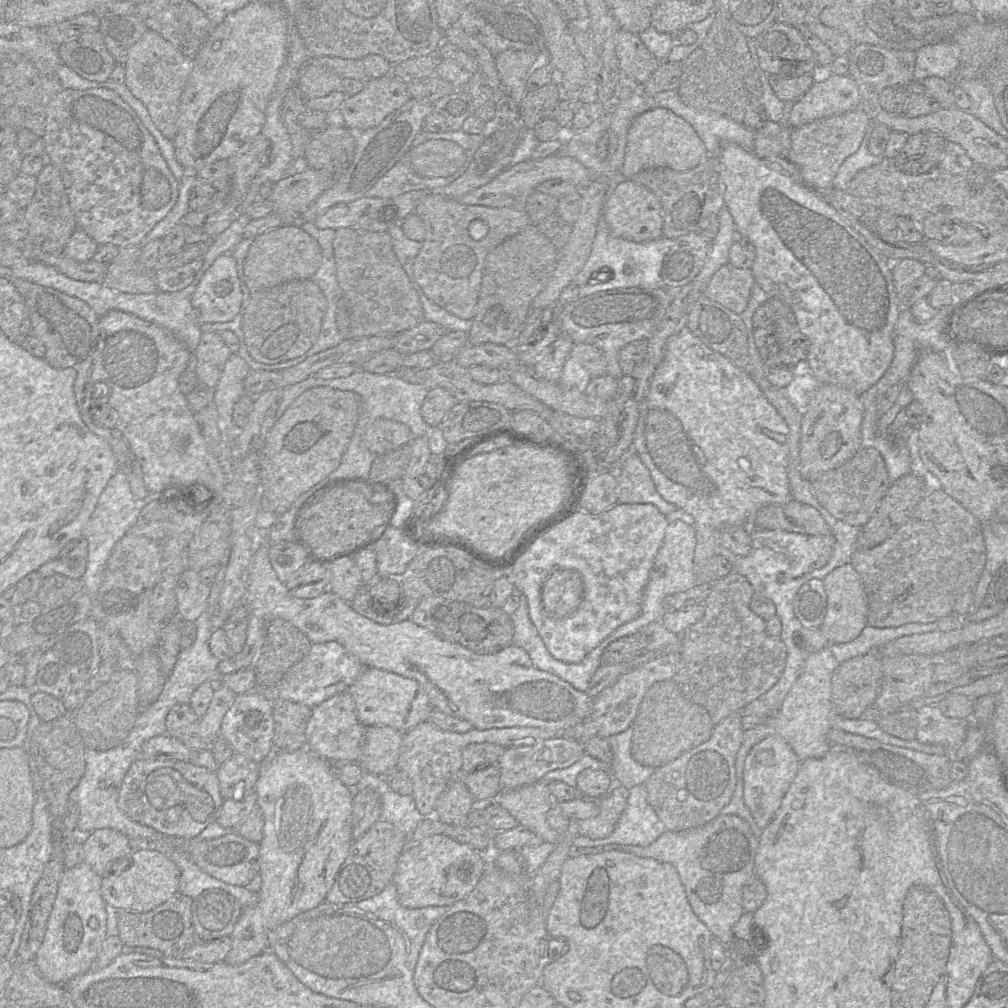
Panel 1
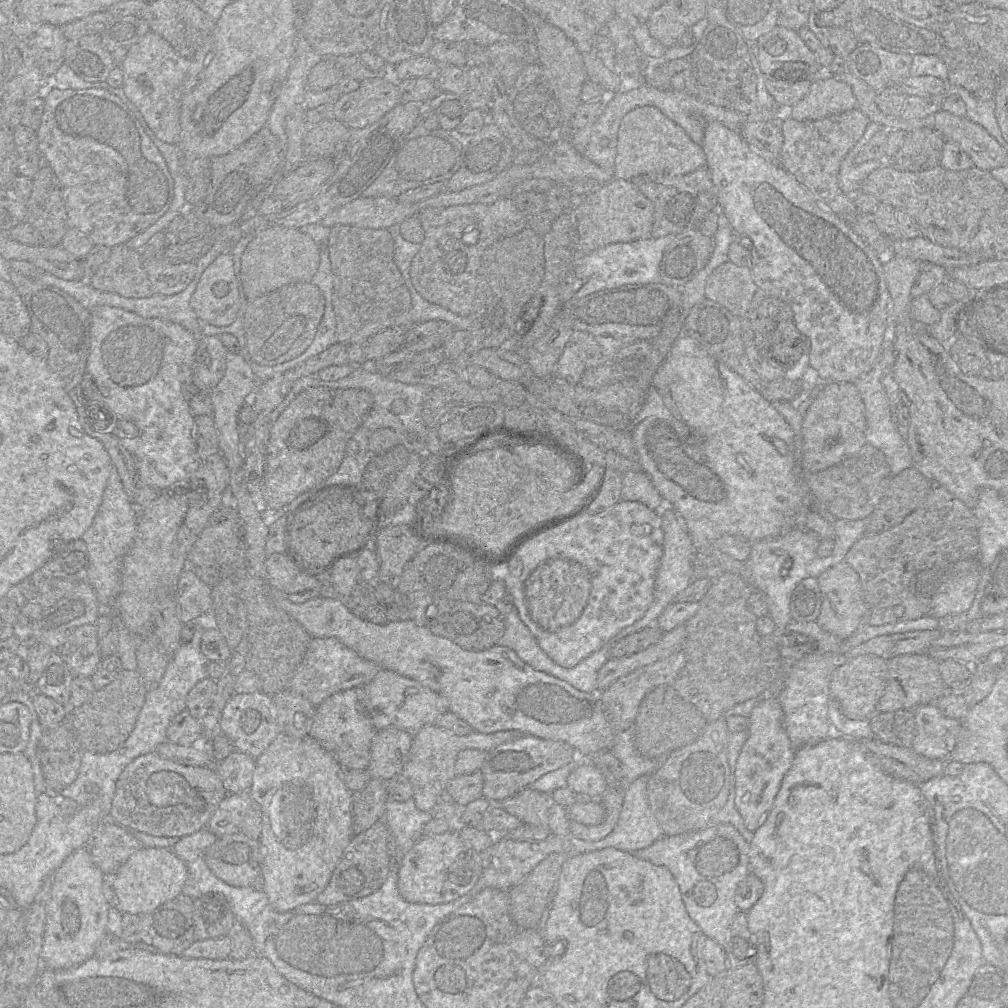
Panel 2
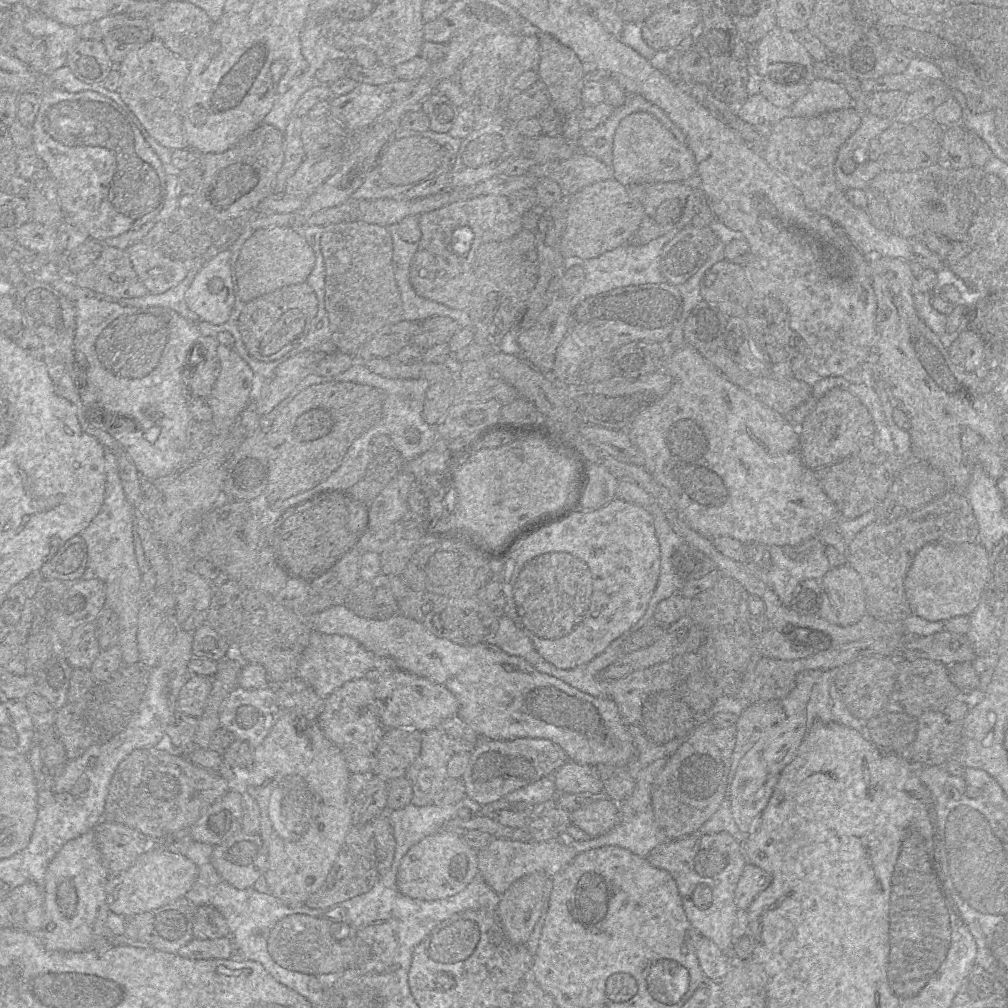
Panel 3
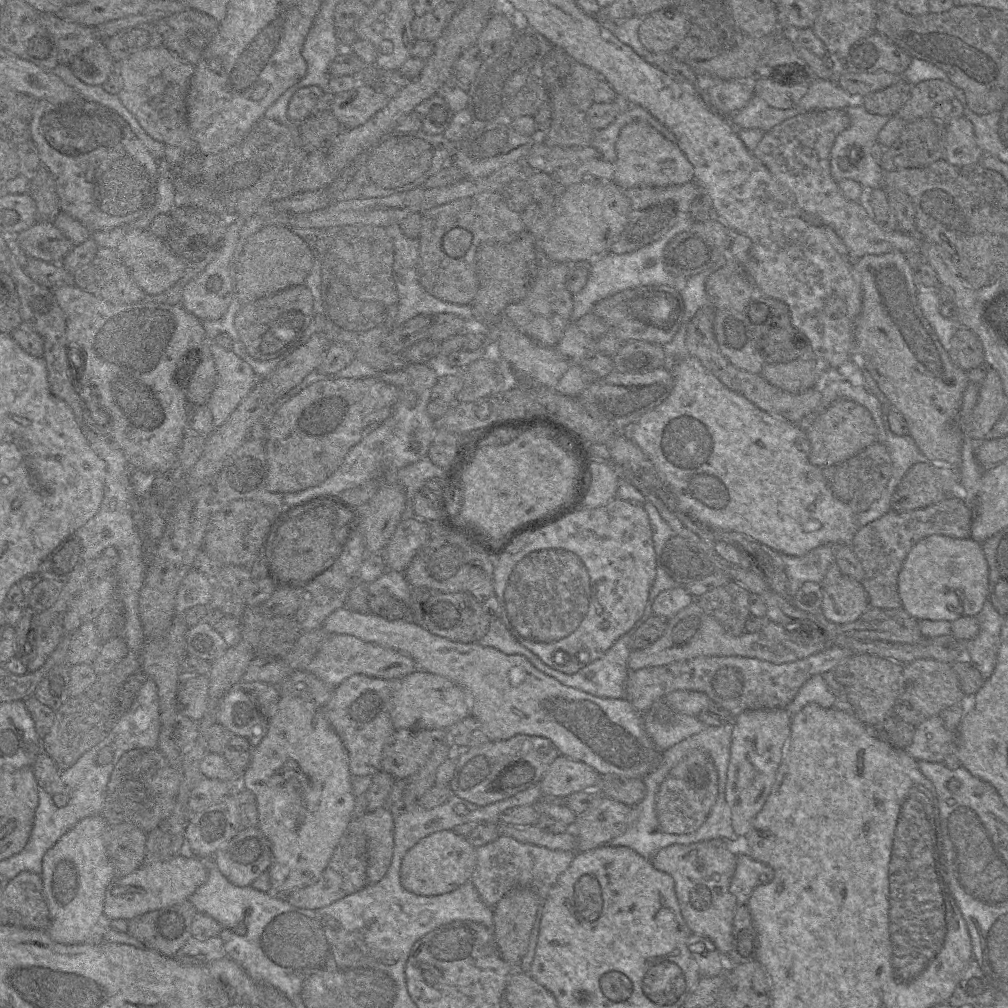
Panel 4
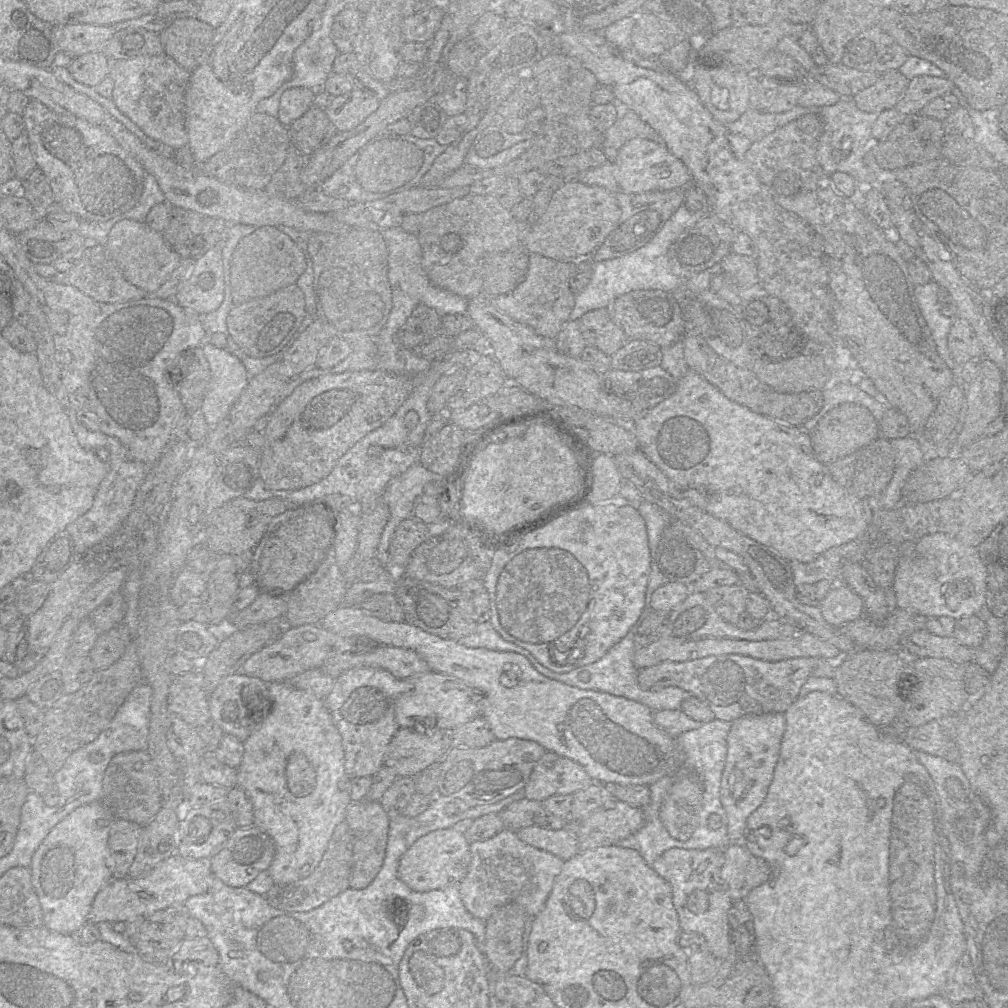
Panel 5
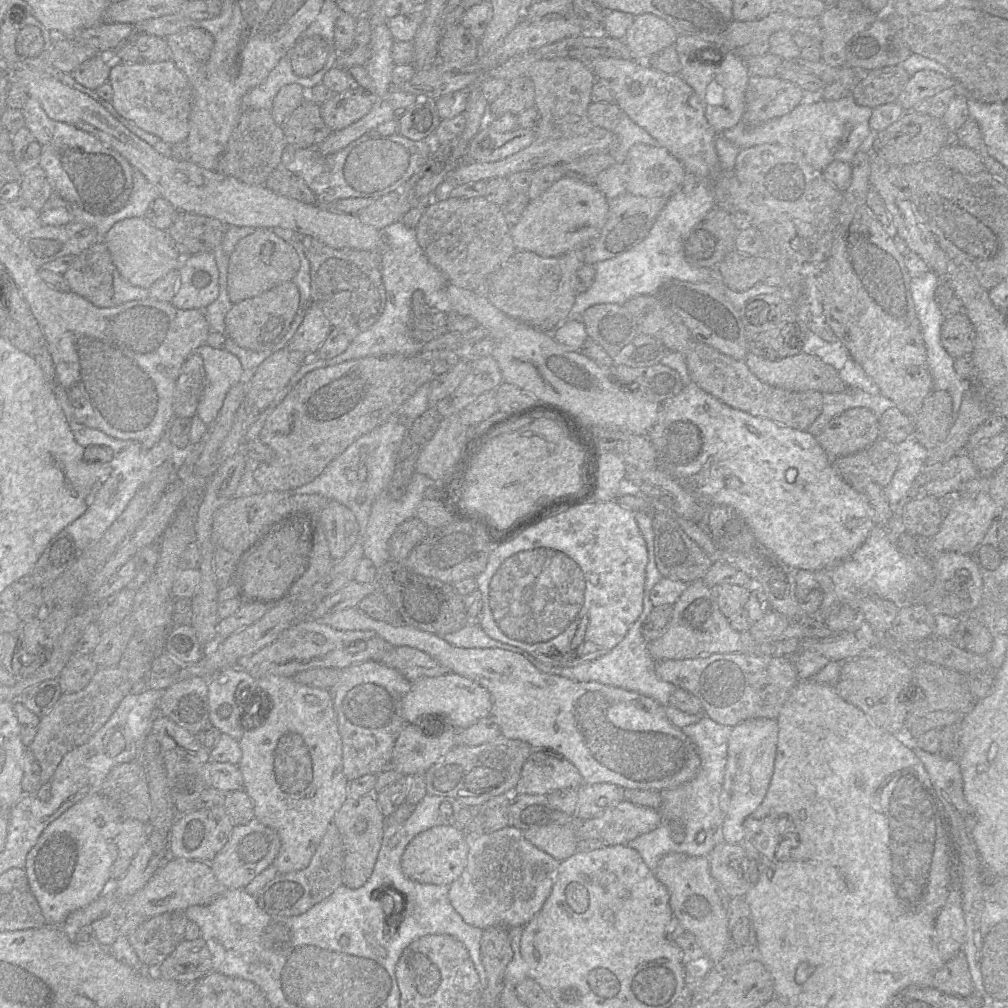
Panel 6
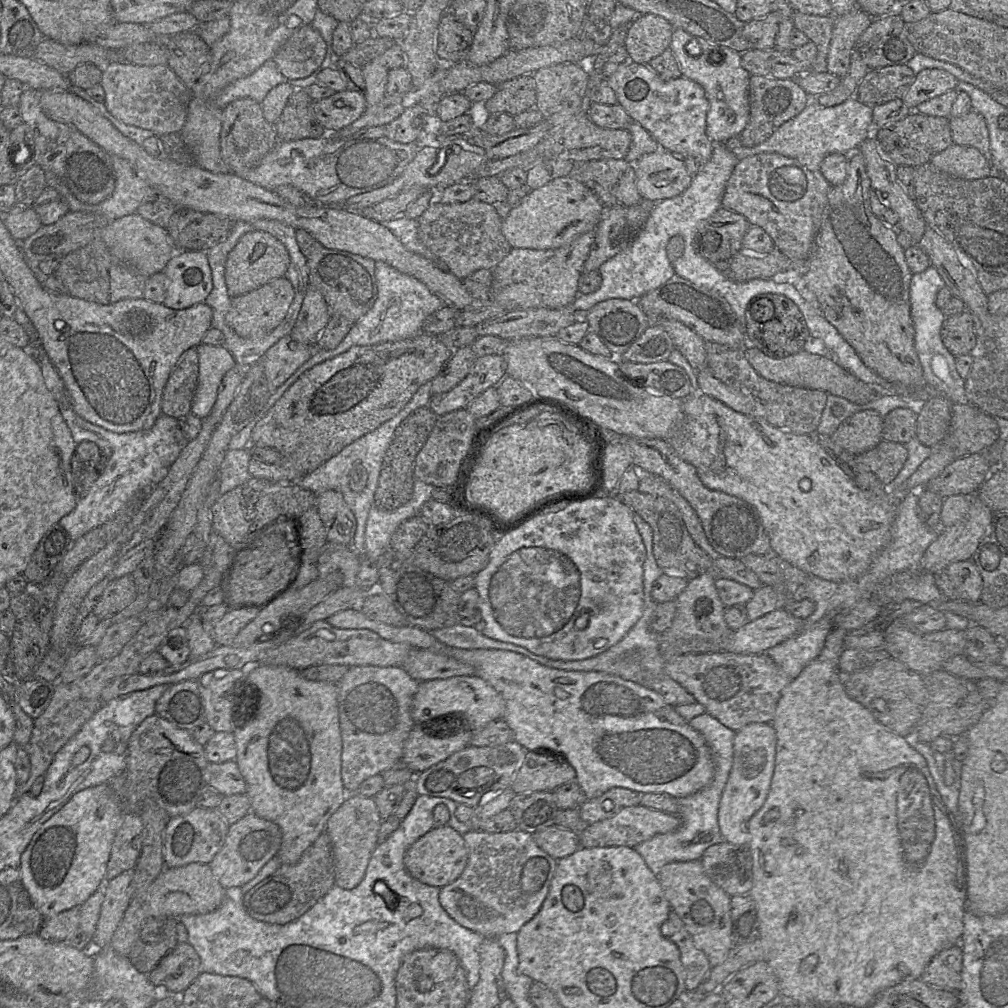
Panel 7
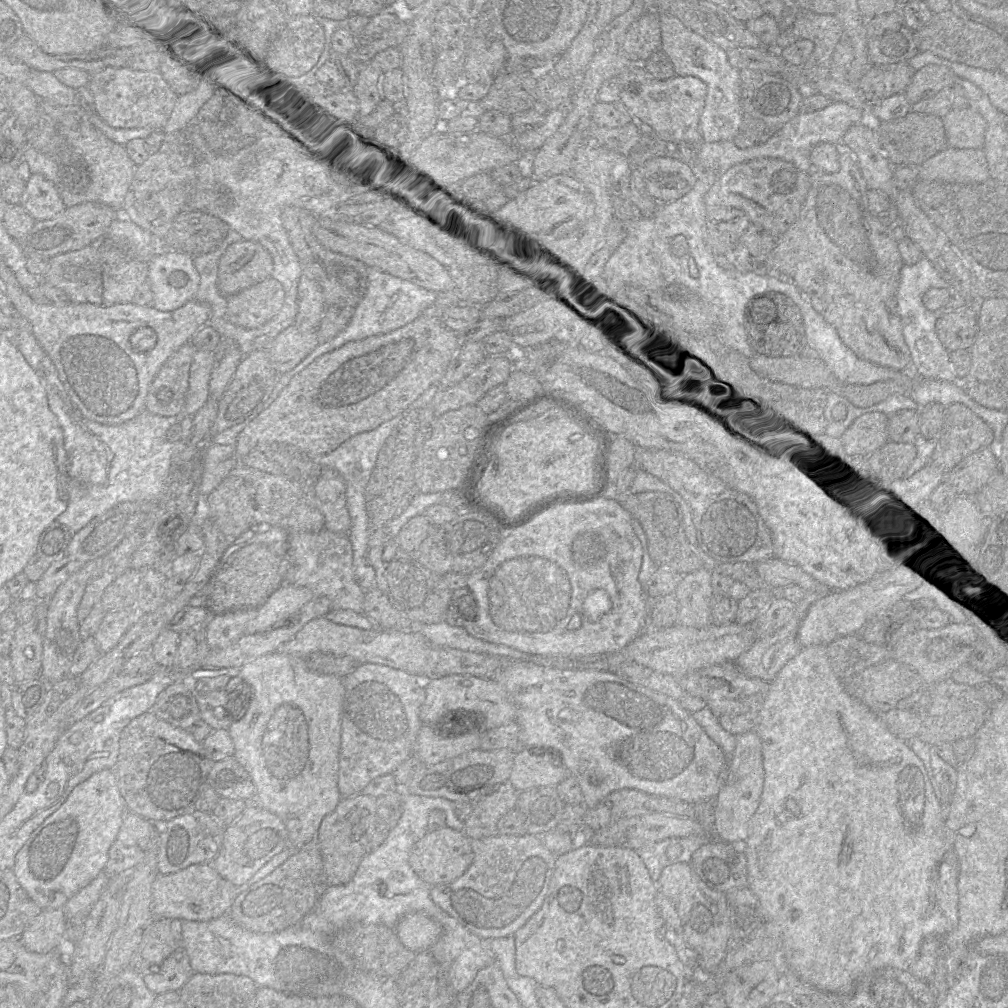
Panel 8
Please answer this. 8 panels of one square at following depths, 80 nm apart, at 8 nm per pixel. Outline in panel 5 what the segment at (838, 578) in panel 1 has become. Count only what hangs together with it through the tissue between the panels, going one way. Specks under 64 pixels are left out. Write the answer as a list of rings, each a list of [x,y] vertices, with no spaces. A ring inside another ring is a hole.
[[[843,582],[834,583],[819,606],[825,621],[834,627],[841,627],[864,614],[861,597]]]

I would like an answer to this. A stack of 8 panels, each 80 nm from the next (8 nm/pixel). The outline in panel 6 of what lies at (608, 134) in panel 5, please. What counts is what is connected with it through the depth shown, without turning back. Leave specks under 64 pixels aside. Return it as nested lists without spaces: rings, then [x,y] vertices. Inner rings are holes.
[[[622,111],[620,121],[612,132],[615,140],[609,154],[614,158],[615,163],[626,163],[628,152],[633,145],[660,147],[656,139]]]

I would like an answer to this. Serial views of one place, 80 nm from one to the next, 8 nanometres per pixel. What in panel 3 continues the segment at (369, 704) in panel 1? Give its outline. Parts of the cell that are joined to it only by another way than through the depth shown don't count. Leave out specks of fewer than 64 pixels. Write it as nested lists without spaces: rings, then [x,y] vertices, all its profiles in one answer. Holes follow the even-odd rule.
[[[397,669],[375,681],[375,700],[385,729],[399,728],[425,732],[439,728],[447,718],[458,714],[458,701],[445,686]]]

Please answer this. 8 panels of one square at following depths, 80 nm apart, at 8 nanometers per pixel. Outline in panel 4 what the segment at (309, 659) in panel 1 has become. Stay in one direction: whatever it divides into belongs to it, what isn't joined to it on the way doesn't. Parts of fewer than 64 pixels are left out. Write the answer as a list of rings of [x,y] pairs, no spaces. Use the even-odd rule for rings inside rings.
[[[328,635],[307,668],[307,671],[313,673],[333,689],[356,674],[385,680],[399,680],[417,670],[415,662],[410,656],[361,641],[350,635]]]

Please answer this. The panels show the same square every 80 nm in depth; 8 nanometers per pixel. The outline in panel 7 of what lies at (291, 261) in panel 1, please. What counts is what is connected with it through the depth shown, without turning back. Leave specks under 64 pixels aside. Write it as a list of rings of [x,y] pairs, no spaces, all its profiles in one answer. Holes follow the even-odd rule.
[[[253,229],[240,238],[227,257],[225,268],[225,280],[229,296],[233,299],[237,296],[253,291],[273,279],[284,277],[290,264],[290,257],[285,246],[264,231]]]

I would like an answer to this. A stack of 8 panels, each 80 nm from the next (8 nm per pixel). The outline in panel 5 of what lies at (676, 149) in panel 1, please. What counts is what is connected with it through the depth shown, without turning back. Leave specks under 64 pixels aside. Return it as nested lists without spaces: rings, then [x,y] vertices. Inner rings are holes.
[[[644,138],[626,142],[618,153],[615,165],[619,190],[627,194],[683,189],[692,179],[687,167],[665,146]]]

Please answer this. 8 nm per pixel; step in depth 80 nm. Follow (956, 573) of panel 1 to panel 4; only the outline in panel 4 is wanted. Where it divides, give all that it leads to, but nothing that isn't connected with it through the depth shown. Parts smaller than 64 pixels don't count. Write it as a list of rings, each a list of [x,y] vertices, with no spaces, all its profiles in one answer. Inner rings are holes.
[[[959,492],[924,508],[906,512],[889,511],[873,522],[859,527],[851,540],[851,547],[864,570],[862,584],[868,595],[869,607],[901,608],[898,576],[911,548],[921,539],[934,534],[970,538],[972,520],[973,510]]]

